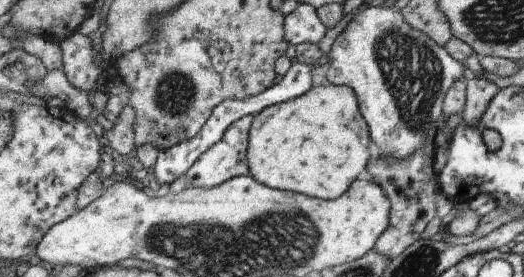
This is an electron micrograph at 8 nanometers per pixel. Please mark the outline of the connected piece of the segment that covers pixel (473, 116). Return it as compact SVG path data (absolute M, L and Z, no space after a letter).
M467 77L465 82L465 103L461 114L466 126L474 128L478 124L484 108L488 106L488 102L498 91L496 85L484 78Z

